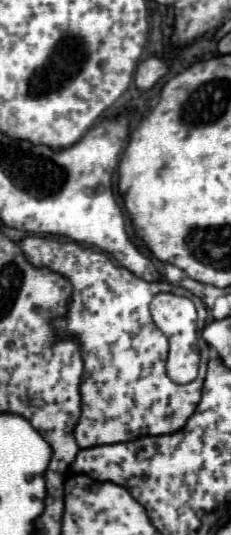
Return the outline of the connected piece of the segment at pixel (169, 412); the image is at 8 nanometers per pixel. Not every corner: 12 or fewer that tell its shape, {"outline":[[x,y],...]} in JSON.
{"outline":[[28,236],[72,286],[62,336],[82,346],[80,448],[178,432],[200,402],[166,376],[146,282],[78,242]]}

